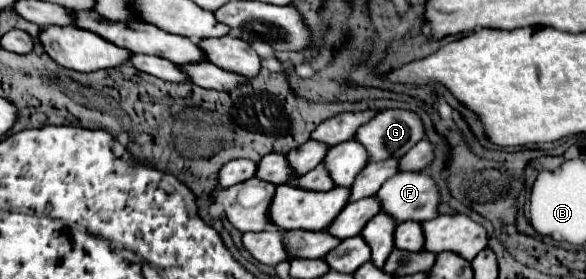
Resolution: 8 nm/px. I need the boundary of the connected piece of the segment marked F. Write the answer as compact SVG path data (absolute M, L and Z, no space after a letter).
M399 172L393 178L389 178L381 190L375 194L377 200L381 202L381 212L389 214L395 224L413 220L413 222L425 222L437 216L437 206L439 206L439 190L431 176L423 172Z

